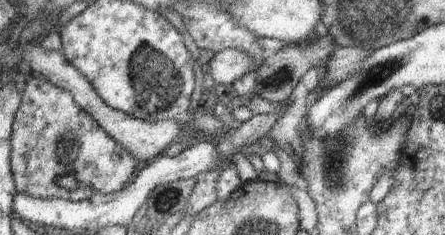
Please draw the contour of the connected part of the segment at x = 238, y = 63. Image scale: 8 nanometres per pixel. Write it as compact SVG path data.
M227 48L214 53L213 58L204 67L206 76L210 76L215 85L231 85L243 74L254 71L256 67L252 59L243 51L237 48Z

